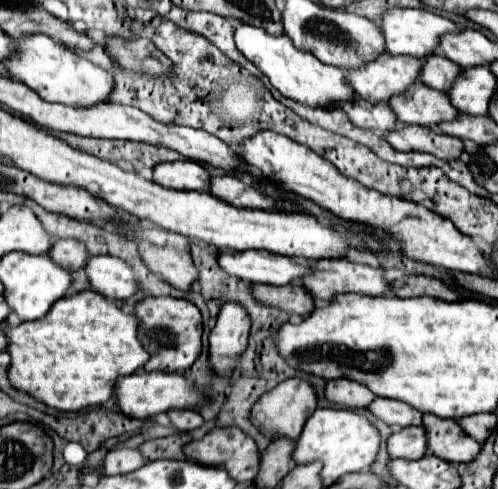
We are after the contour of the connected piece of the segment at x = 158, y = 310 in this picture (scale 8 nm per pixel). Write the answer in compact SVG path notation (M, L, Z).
M146 297L134 307L140 317L140 341L148 349L152 361L144 365L146 371L186 371L200 357L202 351L202 315L198 307L186 299L174 297Z

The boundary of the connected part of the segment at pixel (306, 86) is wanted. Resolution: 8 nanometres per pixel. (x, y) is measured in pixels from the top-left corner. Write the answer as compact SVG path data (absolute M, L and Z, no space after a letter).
M238 23L234 27L234 43L236 49L248 61L252 61L270 79L270 83L288 99L310 107L338 107L340 103L354 99L354 93L348 91L348 83L344 81L342 69L320 63L312 53L300 51L286 35L270 35L262 27Z

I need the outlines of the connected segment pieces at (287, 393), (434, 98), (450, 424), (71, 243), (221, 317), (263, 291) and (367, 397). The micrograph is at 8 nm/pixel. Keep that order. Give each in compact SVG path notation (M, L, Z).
M286 379L278 383L274 389L266 391L260 401L252 407L252 423L262 431L268 433L268 437L300 437L308 417L316 411L318 399L314 387L304 379Z
M420 81L412 83L404 93L394 93L388 99L388 107L394 111L400 125L424 125L434 127L440 121L450 121L456 117L448 95L444 91L432 89Z
M426 413L424 429L428 433L428 449L448 463L470 463L482 449L482 443L468 437L458 421Z
M62 239L62 241L54 241L54 245L50 249L50 257L54 261L58 261L64 269L74 273L74 271L86 267L90 253L88 253L88 247L82 241Z
M228 301L222 305L210 333L210 365L216 373L230 377L236 357L248 345L250 325L250 317L240 303Z
M252 285L252 293L258 301L278 309L286 309L286 313L308 317L316 309L314 297L304 285Z
M332 379L326 383L326 399L342 405L342 407L368 407L376 395L358 381L348 379Z

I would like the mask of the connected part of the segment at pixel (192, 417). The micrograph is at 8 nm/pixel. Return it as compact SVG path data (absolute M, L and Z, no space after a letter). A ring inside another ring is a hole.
M172 409L172 411L168 411L168 415L170 415L172 425L174 425L178 431L192 431L192 429L198 429L198 427L204 425L204 417L202 417L198 411Z

